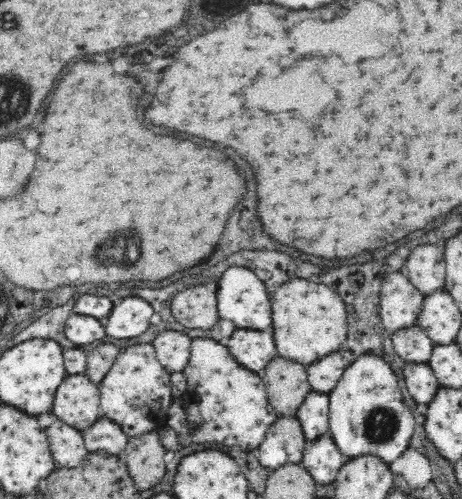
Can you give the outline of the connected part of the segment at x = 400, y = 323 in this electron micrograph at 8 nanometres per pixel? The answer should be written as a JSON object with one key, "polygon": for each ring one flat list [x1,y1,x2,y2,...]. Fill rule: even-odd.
{"polygon":[[399,271,386,276,379,302,384,328,398,333,418,323,418,316,425,306,425,297]]}

